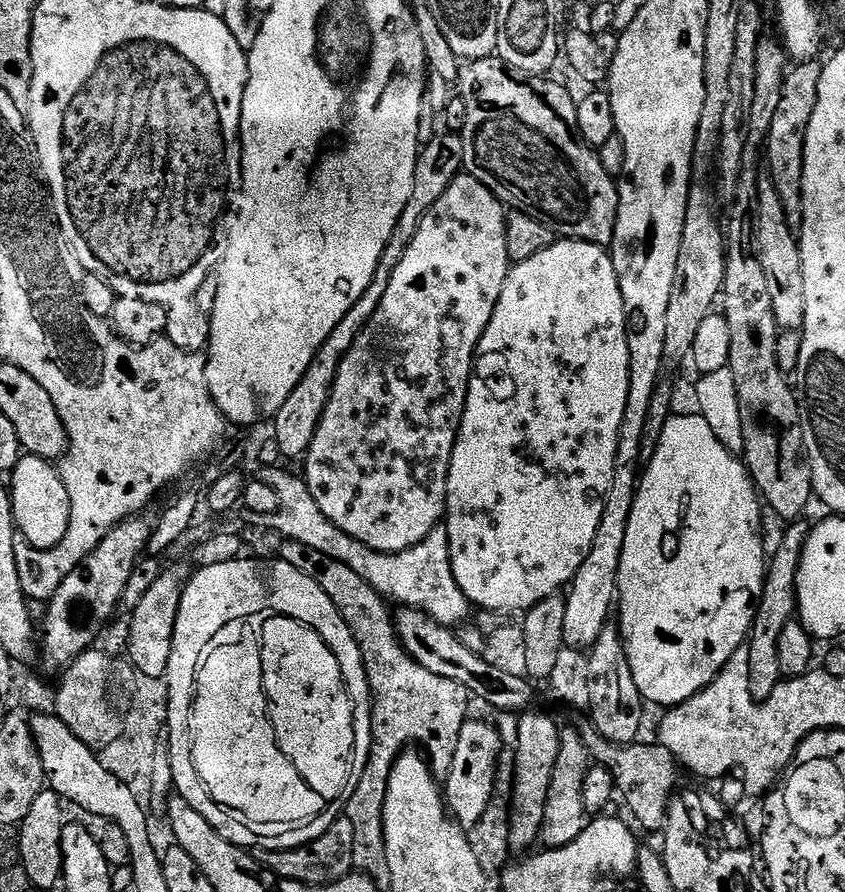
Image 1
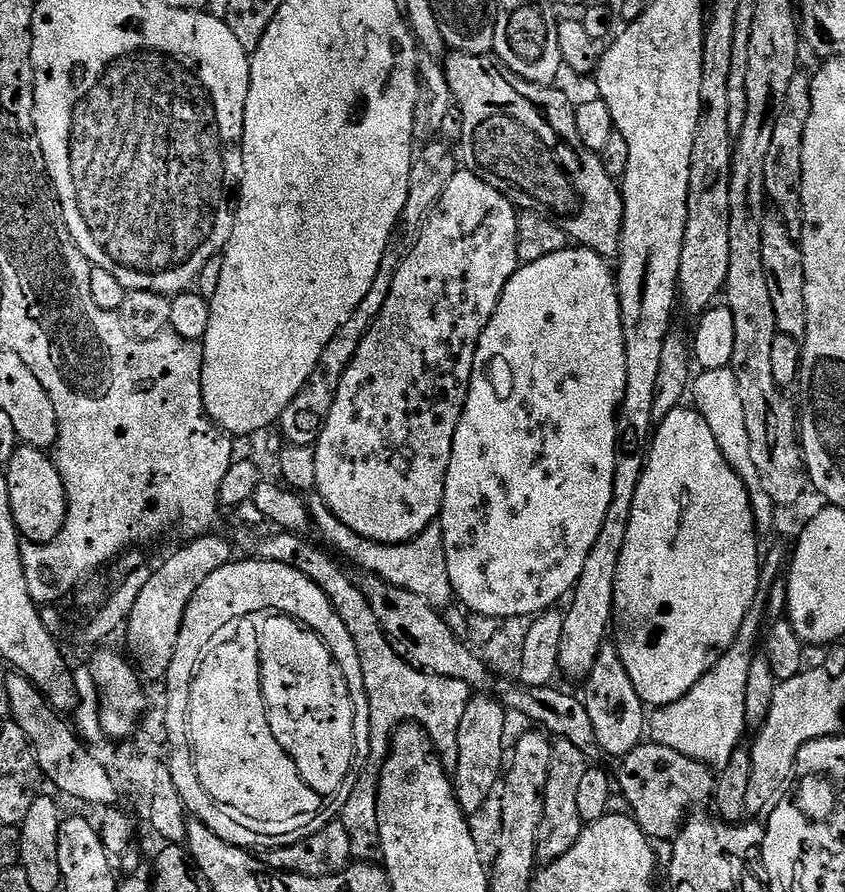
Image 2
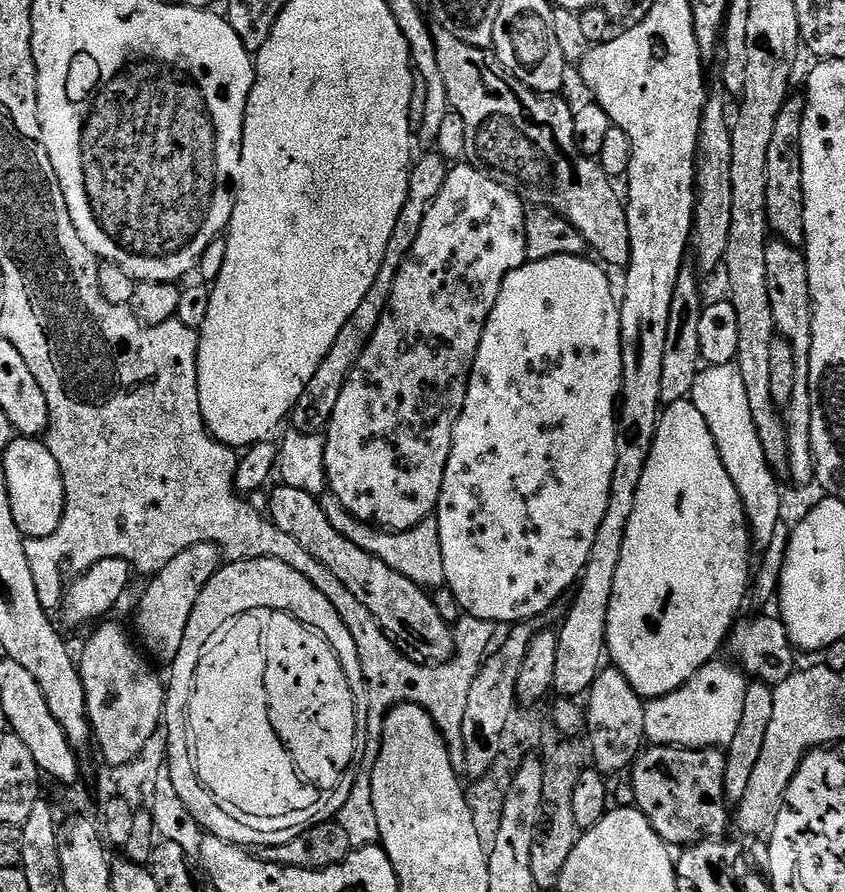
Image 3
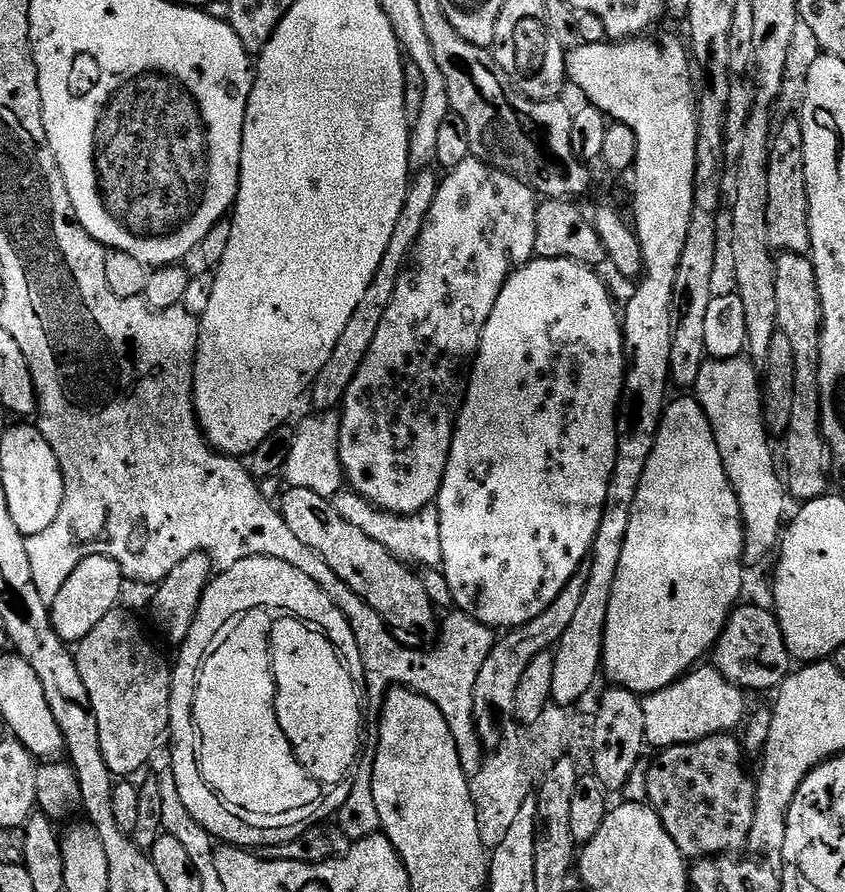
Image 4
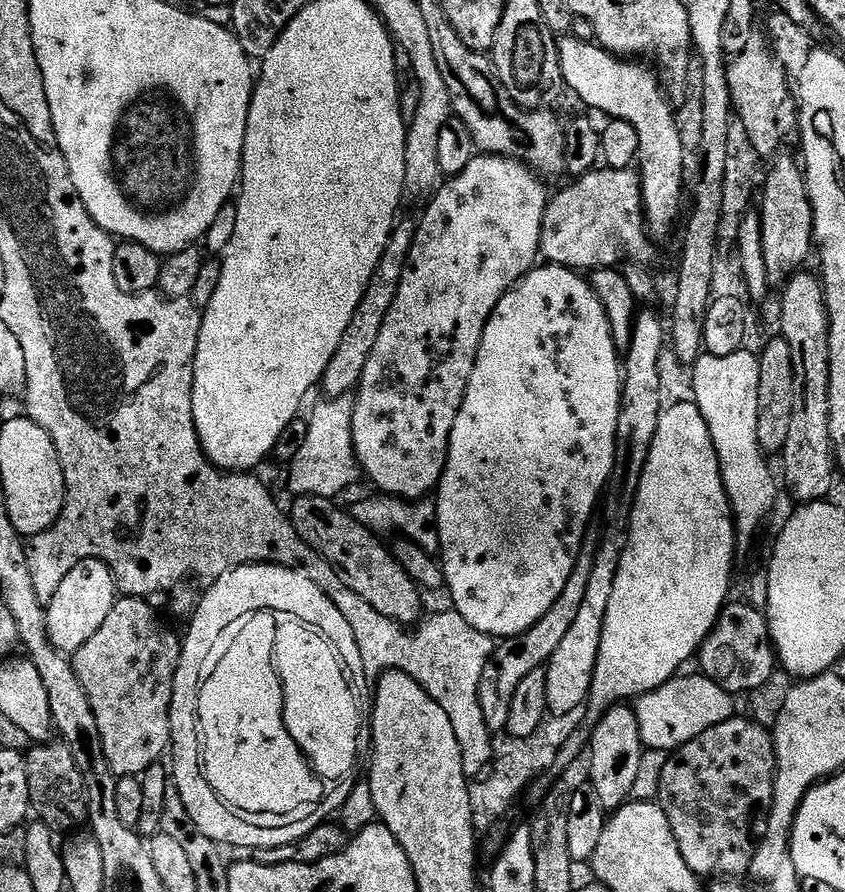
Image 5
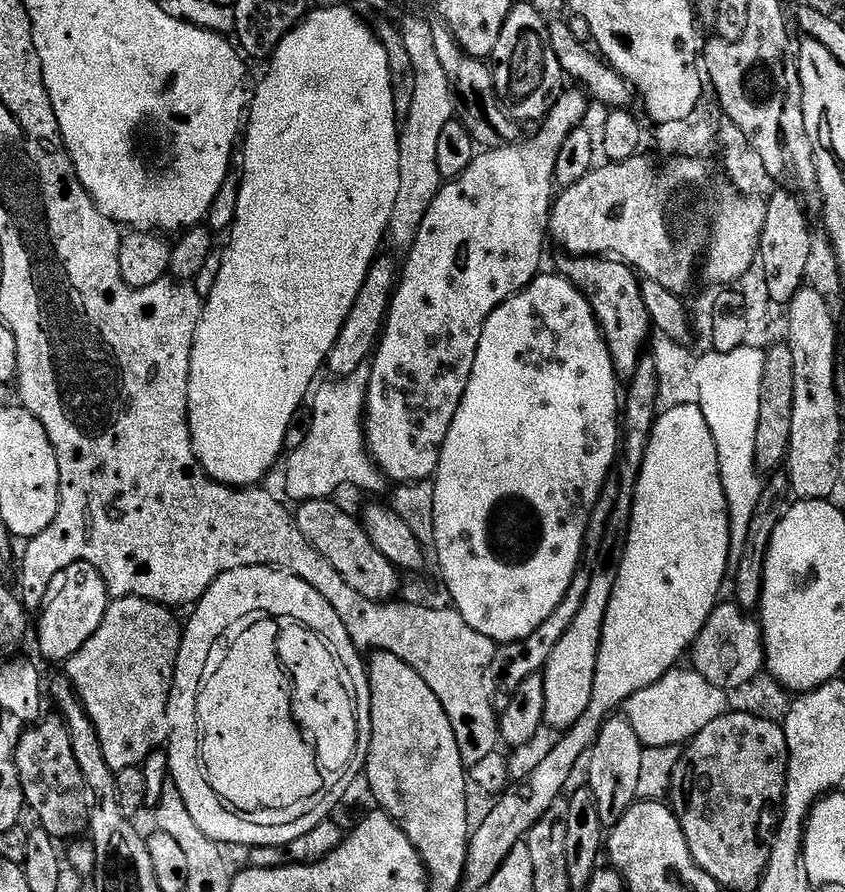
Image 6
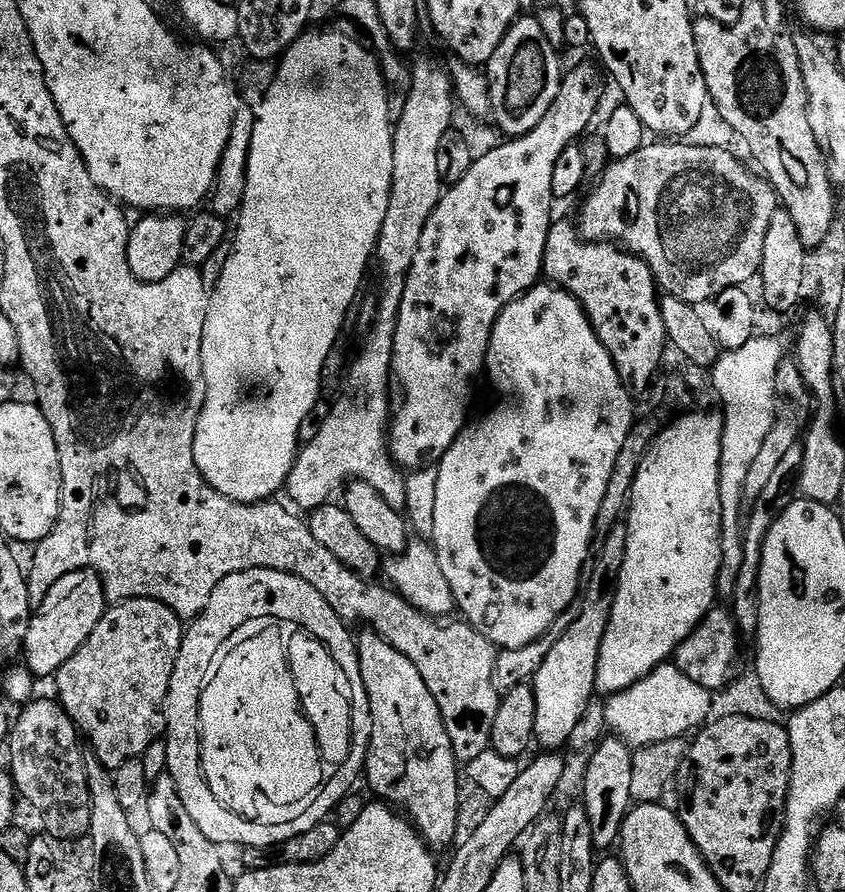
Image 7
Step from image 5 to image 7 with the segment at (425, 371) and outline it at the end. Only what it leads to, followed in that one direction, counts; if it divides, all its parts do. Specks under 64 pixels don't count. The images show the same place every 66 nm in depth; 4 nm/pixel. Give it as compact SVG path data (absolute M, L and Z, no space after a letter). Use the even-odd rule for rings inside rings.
M580 64L573 72L563 73L558 98L550 110L546 110L546 118L534 126L525 136L500 142L496 149L491 150L485 157L473 159L469 172L457 184L451 185L441 195L434 214L430 214L430 222L426 222L426 230L422 230L422 242L418 242L418 254L414 254L414 266L410 266L410 274L406 278L406 290L402 294L402 306L398 310L398 322L394 330L394 348L392 350L392 378L391 383L400 387L400 401L393 403L390 408L391 420L388 430L388 447L392 453L392 459L404 470L415 470L435 465L450 450L450 446L460 436L465 427L464 415L468 412L468 399L472 396L472 383L476 375L483 373L486 368L488 355L488 343L492 337L492 331L496 320L502 314L502 310L510 302L523 296L529 288L536 287L542 276L544 266L544 251L546 250L546 238L548 231L552 229L554 217L552 217L552 205L554 199L551 192L554 164L561 157L562 152L571 144L577 143L585 135L584 131L592 124L596 111L600 108L600 72L592 64Z

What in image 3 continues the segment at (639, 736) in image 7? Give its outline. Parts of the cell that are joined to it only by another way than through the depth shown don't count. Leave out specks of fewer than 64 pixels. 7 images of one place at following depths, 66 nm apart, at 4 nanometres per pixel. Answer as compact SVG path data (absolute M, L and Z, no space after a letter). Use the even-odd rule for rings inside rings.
M717 658L702 666L694 678L690 678L678 690L649 700L644 706L644 739L649 745L662 748L718 748L723 749L733 741L734 733L741 725L747 677L731 663L723 664Z

